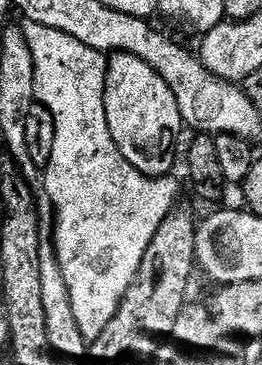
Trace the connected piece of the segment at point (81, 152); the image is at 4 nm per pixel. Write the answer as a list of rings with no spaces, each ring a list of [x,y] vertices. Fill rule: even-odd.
[[[23,20],[20,25],[23,36],[26,37],[27,45],[30,47],[30,55],[34,60],[34,89],[36,102],[40,103],[54,117],[54,153],[50,153],[50,161],[46,168],[48,174],[48,191],[46,198],[52,203],[54,212],[54,226],[51,228],[52,236],[50,242],[56,248],[56,260],[62,269],[62,277],[66,277],[66,289],[70,289],[70,305],[74,305],[74,317],[78,321],[78,329],[82,329],[82,337],[86,340],[94,340],[106,329],[109,318],[118,313],[120,303],[126,297],[126,289],[130,289],[130,281],[134,281],[134,273],[138,273],[138,265],[142,265],[142,257],[146,257],[146,249],[150,241],[154,241],[154,233],[158,233],[158,225],[166,221],[166,217],[177,206],[176,199],[180,191],[177,176],[162,175],[153,177],[144,175],[114,145],[114,137],[110,137],[110,125],[106,125],[106,105],[104,104],[104,90],[106,89],[106,73],[108,72],[109,56],[103,51],[90,49],[90,45],[82,45],[74,37],[62,33],[58,29],[50,29],[49,26],[38,25],[37,22]]]

